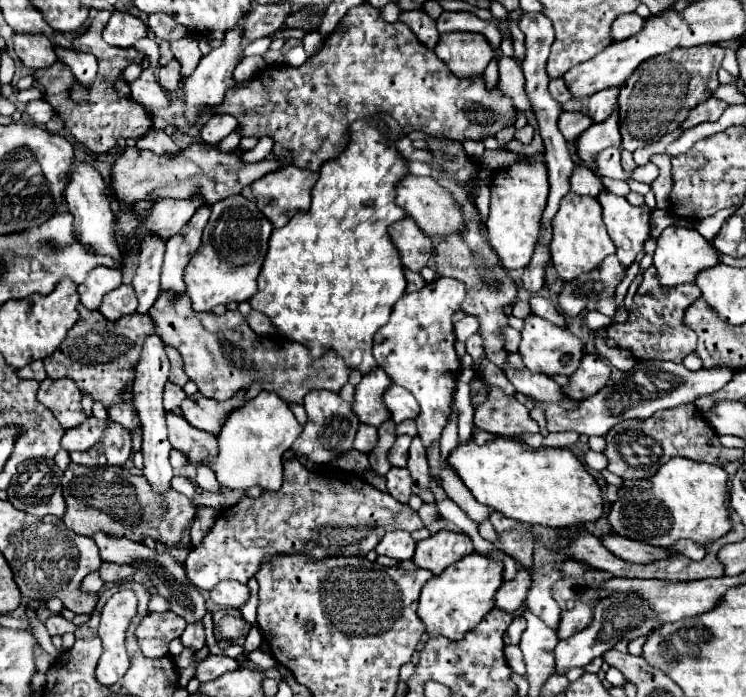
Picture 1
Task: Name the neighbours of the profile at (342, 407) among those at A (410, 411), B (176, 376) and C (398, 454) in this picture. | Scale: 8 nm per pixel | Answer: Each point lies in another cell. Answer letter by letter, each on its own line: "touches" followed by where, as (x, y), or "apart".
A: apart
B: apart
C: apart

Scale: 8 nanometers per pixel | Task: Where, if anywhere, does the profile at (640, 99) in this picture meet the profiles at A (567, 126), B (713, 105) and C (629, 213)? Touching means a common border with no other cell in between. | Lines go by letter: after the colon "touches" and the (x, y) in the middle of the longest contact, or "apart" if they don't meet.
A: apart
B: touches (694, 108)
C: apart

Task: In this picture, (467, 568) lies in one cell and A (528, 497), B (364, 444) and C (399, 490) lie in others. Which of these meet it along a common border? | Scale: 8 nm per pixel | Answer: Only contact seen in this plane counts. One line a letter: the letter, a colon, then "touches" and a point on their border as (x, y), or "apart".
A: apart
B: apart
C: apart

